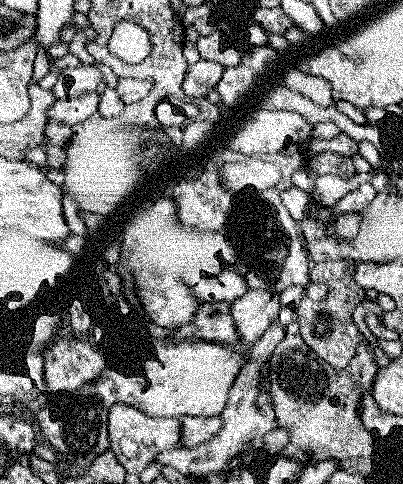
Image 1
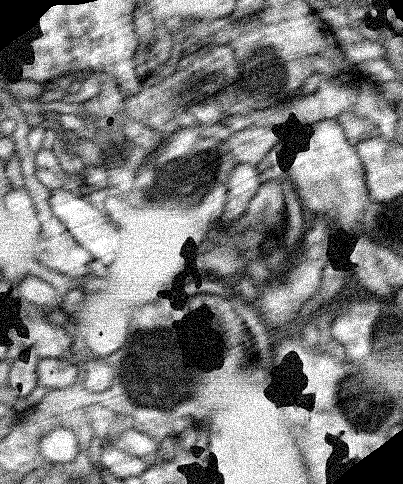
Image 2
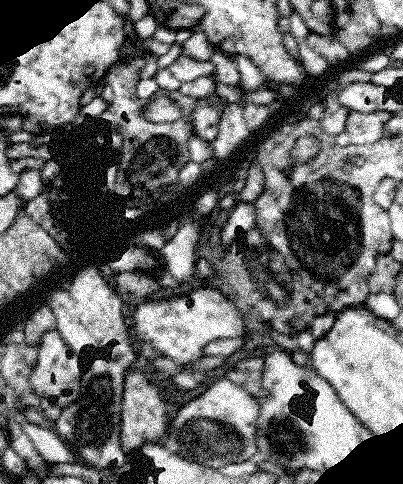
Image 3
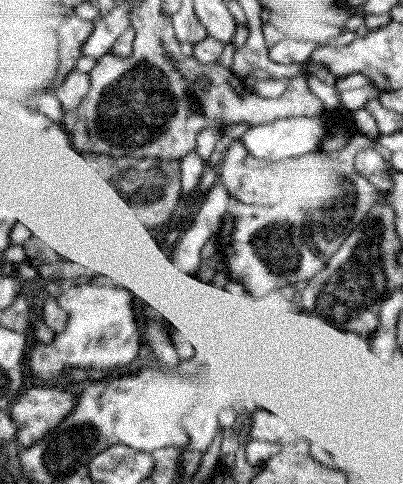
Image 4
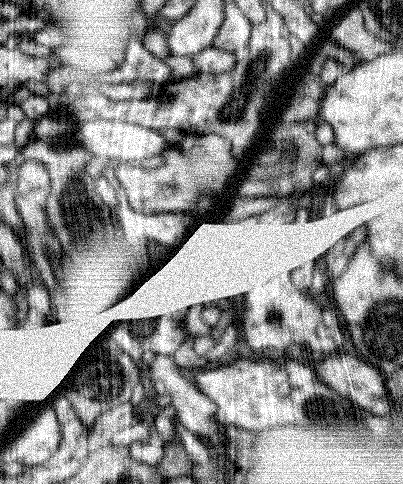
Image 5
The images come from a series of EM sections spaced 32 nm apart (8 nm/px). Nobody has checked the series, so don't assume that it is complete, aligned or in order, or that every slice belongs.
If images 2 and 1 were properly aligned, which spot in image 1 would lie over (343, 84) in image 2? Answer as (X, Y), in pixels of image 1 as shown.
(250, 441)

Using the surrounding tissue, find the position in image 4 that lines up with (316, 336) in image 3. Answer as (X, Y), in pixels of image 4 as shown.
(17, 242)

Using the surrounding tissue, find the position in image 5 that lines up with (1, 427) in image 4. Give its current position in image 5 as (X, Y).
(395, 393)

